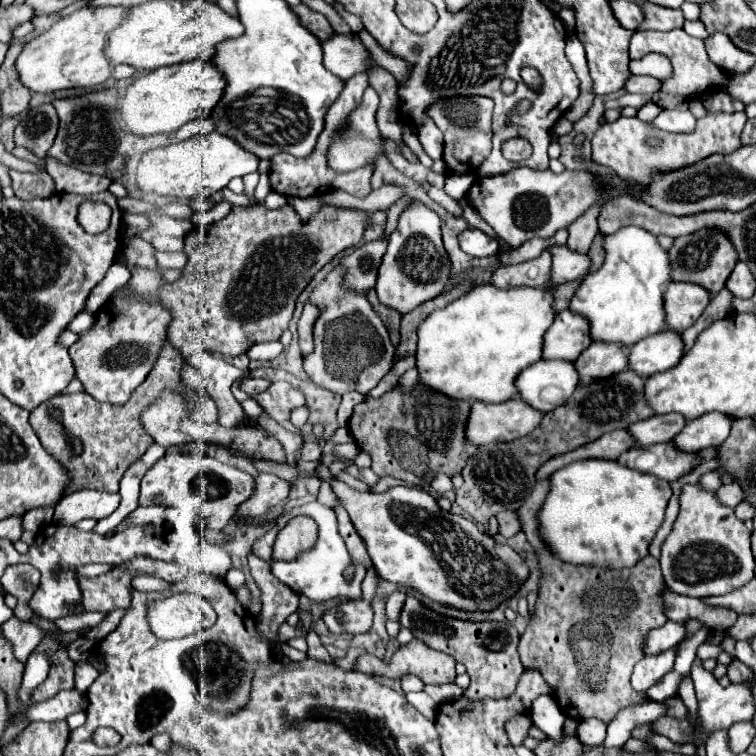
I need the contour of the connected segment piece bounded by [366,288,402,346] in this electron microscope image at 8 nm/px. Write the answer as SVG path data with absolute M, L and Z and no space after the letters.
M372 288L372 290L368 290L368 300L370 300L370 304L374 306L374 310L382 316L382 320L384 320L384 324L386 324L386 328L390 330L390 338L392 338L392 344L396 346L398 342L400 342L400 318L402 318L402 314L400 312L396 312L394 308L388 308L388 306L384 306L384 304L380 304L380 300L376 298L376 290Z

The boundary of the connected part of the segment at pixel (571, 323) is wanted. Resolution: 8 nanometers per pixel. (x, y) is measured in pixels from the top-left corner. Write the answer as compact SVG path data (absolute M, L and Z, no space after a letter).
M572 310L556 314L554 324L544 336L544 358L576 360L580 352L592 344L592 338L588 338L588 328L588 320Z

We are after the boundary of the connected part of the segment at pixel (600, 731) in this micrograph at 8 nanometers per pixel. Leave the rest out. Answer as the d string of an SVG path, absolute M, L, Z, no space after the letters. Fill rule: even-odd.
M588 718L578 724L576 734L578 734L578 740L586 746L600 746L606 736L606 724L596 718Z

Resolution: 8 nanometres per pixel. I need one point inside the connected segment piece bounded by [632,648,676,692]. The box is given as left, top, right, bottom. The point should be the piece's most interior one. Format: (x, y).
(647, 672)

